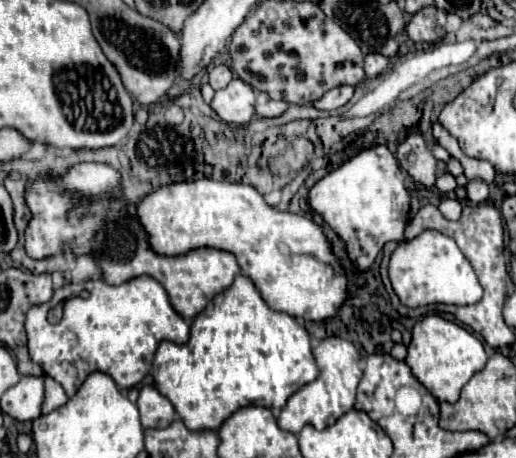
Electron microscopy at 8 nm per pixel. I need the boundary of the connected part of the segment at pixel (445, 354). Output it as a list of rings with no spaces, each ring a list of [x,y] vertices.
[[[437,314],[427,315],[416,323],[406,356],[406,364],[438,402],[456,402],[462,386],[486,366],[486,360],[484,346],[474,334]]]

